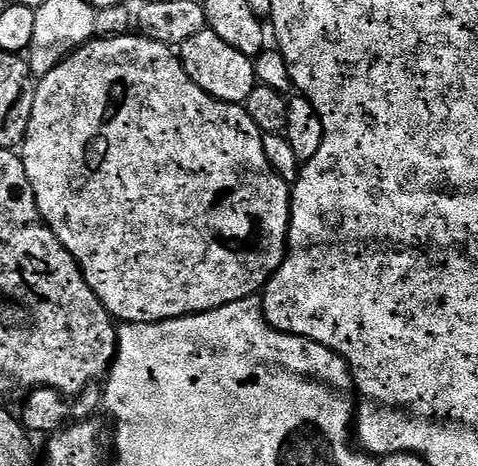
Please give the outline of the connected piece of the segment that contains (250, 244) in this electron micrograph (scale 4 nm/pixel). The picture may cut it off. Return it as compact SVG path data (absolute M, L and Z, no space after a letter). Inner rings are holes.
M133 34L118 35L115 39L101 39L101 37L98 37L89 43L84 43L78 50L73 51L63 63L56 65L56 69L52 69L52 73L43 75L37 80L34 88L32 121L28 125L28 133L20 148L20 154L24 169L28 173L28 181L34 190L36 205L40 209L42 219L50 226L55 237L64 245L64 249L68 249L68 253L72 253L72 257L78 262L78 267L82 270L82 275L86 278L86 284L92 289L92 293L96 293L96 297L106 307L106 310L114 316L115 320L122 323L163 323L166 319L179 319L185 315L194 315L197 311L220 309L224 305L232 305L232 301L253 299L265 288L266 283L274 276L274 273L282 268L282 262L286 259L290 237L291 184L285 183L268 165L268 157L264 157L263 133L257 127L256 122L252 121L252 117L246 112L245 106L236 103L225 103L223 99L212 96L204 89L200 89L200 85L196 85L196 81L192 81L189 71L183 67L181 58L171 48L145 38L141 34Z

